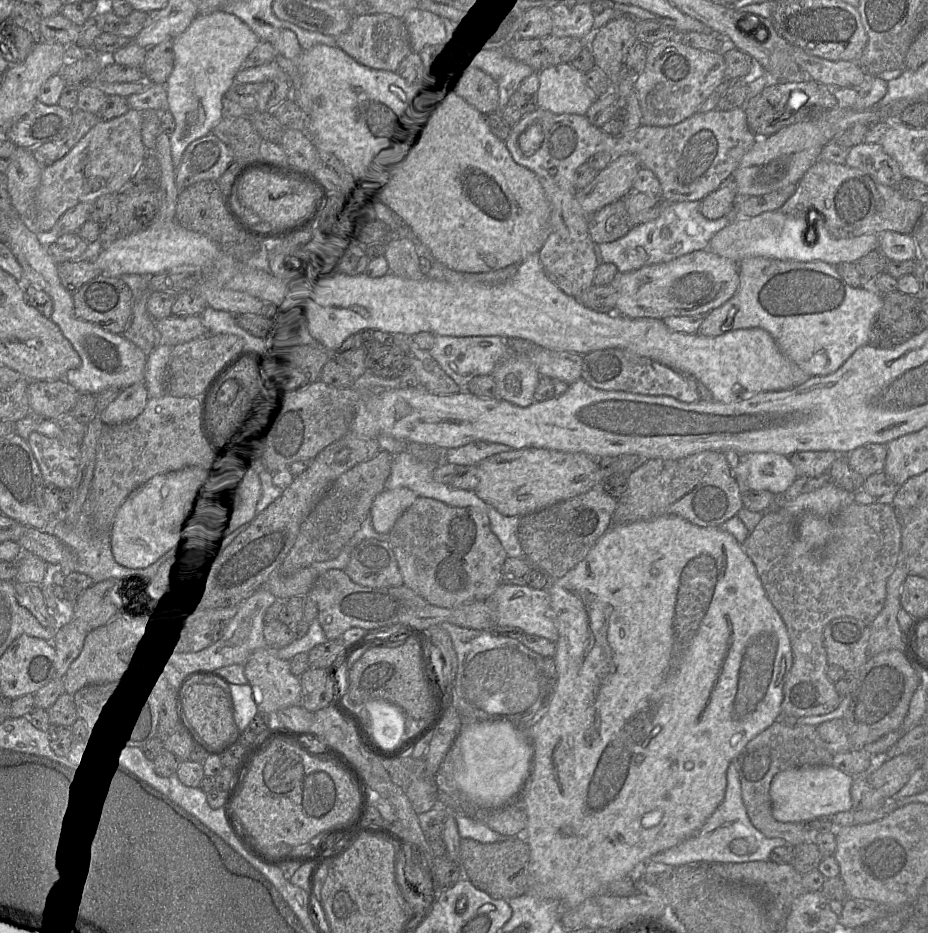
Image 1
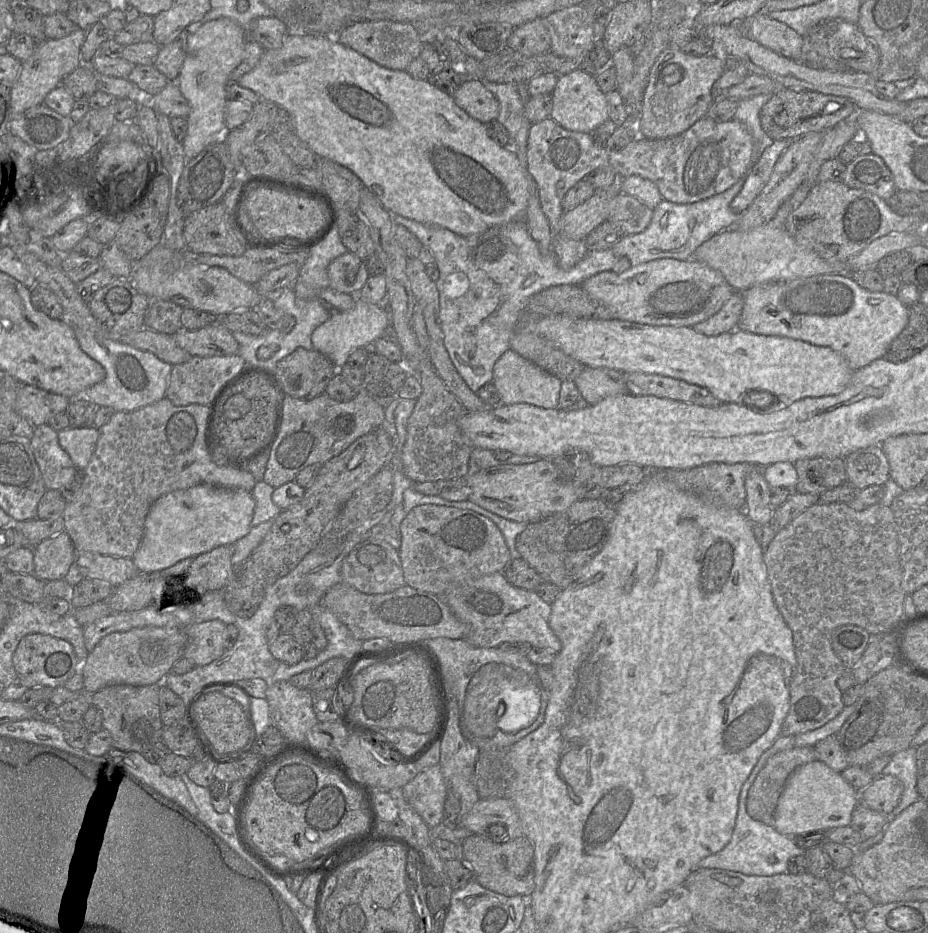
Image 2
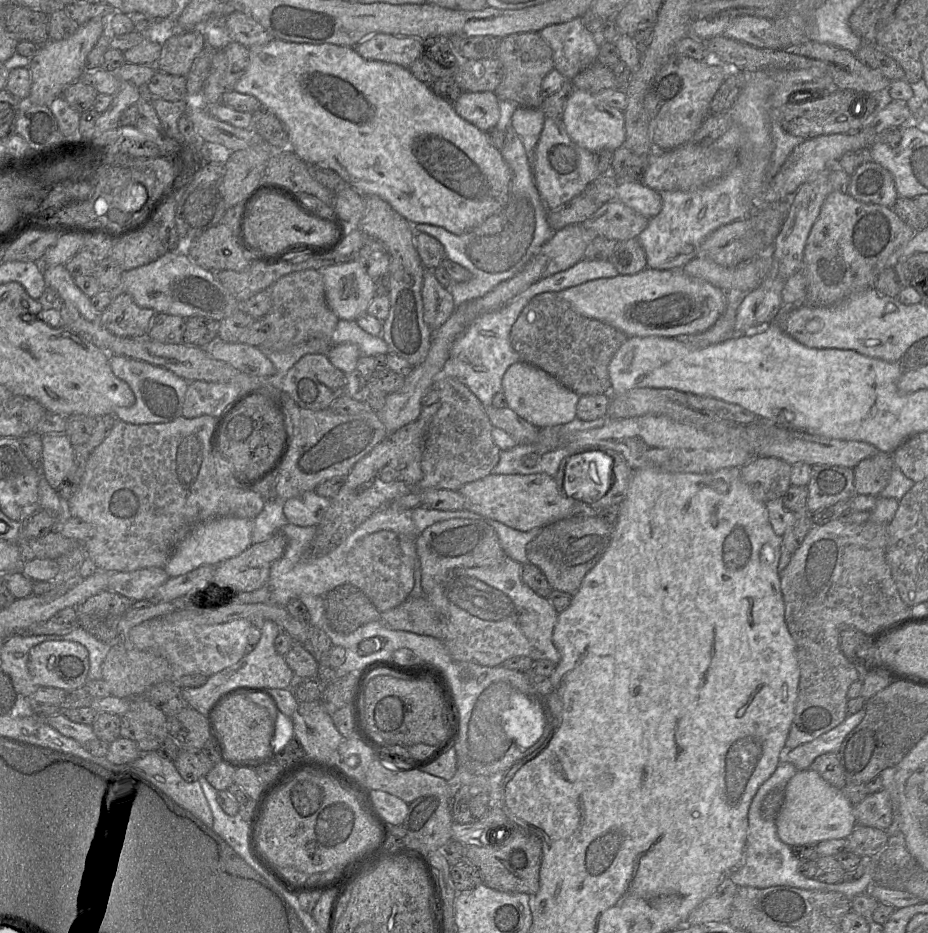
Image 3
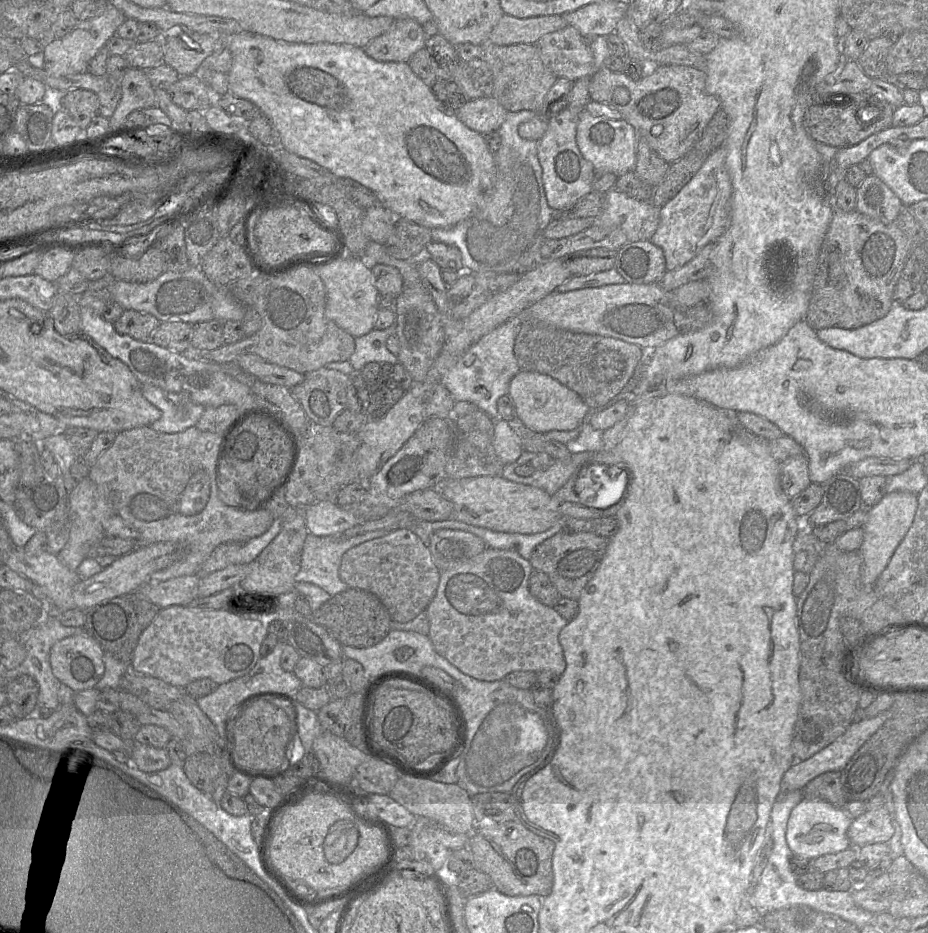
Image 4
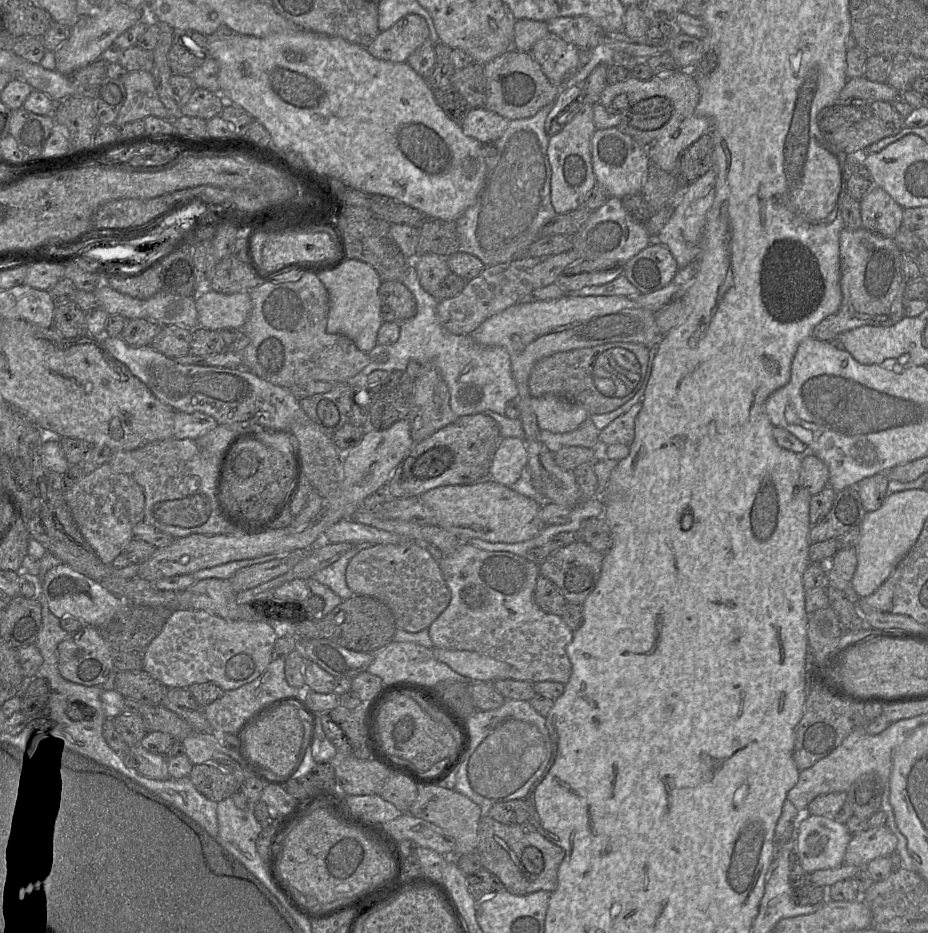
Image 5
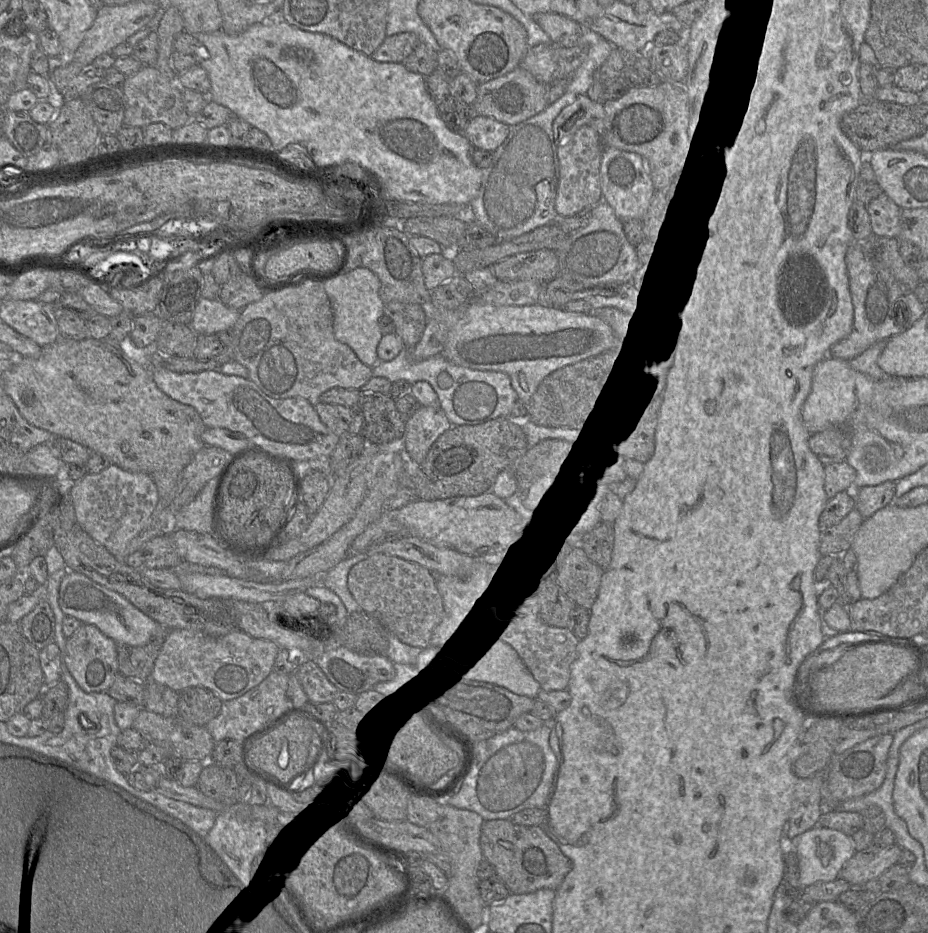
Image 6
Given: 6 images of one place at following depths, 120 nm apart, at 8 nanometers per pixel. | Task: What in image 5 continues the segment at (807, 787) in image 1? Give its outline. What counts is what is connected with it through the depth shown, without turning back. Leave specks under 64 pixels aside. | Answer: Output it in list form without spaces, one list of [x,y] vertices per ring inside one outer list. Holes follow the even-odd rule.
[[[804,814],[796,828],[796,852],[801,866],[810,874],[840,866],[851,840],[846,824]]]

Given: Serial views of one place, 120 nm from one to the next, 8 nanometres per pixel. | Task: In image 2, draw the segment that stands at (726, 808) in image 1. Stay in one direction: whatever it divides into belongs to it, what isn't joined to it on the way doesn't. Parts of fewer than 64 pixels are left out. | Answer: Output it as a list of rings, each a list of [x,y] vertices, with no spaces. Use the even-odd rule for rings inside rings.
[[[780,735],[773,746],[762,754],[741,788],[735,827],[730,841],[721,851],[702,859],[698,864],[698,868],[723,869],[754,876],[772,876],[789,873],[789,860],[792,857],[805,853],[797,844],[796,837],[785,836],[779,833],[773,825],[766,825],[754,820],[747,811],[748,791],[757,775],[771,756],[794,747],[794,739],[794,736]]]

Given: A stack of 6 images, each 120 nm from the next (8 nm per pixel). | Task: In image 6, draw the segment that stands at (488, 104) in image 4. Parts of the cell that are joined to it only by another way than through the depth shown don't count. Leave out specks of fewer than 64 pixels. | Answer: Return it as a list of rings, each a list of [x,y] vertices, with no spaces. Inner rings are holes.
[[[474,114],[463,134],[474,149],[493,153],[507,138],[509,128],[494,118]]]

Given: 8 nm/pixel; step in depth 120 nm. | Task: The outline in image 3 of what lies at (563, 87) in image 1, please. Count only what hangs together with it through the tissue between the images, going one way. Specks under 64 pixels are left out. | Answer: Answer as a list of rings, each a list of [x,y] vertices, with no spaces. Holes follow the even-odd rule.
[[[574,88],[571,91],[561,120],[569,137],[579,146],[592,153],[604,149],[613,152],[621,147],[626,139],[623,112],[600,101],[596,94],[584,90]]]

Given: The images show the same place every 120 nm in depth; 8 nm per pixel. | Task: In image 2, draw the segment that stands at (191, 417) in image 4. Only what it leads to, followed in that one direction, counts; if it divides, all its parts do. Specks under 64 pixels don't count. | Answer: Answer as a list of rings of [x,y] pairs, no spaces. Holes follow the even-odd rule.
[[[72,327],[72,330],[82,350],[105,370],[104,380],[86,389],[81,397],[86,397],[98,407],[111,407],[115,412],[132,412],[166,397],[172,365],[150,352],[126,345],[113,336],[96,335],[81,328]]]

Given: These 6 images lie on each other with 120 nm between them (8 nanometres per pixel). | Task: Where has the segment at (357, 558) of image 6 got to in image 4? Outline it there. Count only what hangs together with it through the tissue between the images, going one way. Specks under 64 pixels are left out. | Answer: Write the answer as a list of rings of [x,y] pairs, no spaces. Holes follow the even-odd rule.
[[[379,529],[353,537],[343,537],[341,535],[316,536],[308,533],[302,549],[301,567],[296,575],[296,582],[315,584],[328,592],[331,596],[346,591],[350,587],[342,581],[339,575],[341,561],[345,552],[365,541],[385,536],[391,532],[392,531],[388,529]]]

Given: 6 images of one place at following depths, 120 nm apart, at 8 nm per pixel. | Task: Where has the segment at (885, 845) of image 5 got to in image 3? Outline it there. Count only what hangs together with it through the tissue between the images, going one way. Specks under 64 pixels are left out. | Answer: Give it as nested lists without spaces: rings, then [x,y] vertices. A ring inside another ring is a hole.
[[[886,790],[868,794],[865,799],[854,806],[856,824],[878,828],[884,831],[892,823],[892,807]]]

